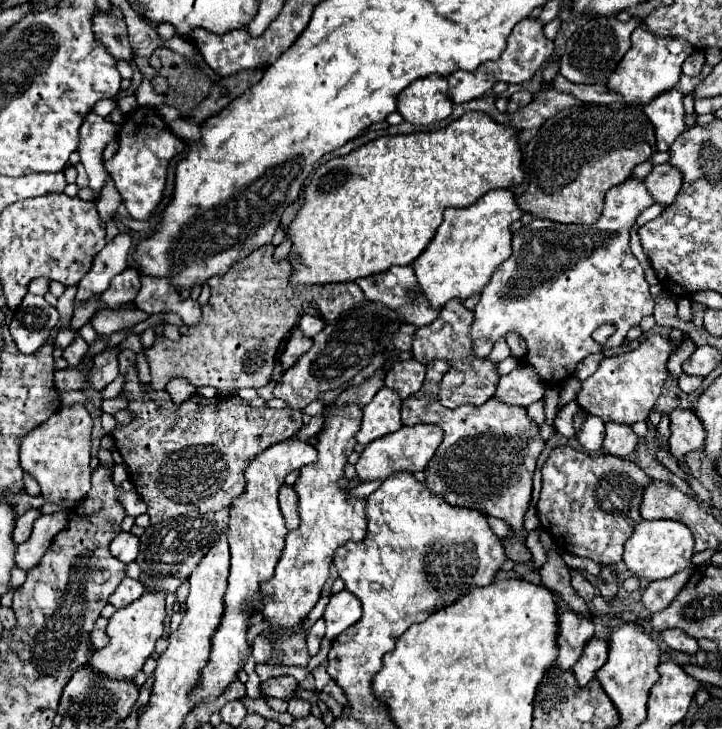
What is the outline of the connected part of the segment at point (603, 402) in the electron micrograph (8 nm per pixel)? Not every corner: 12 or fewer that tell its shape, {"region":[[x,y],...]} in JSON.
{"region":[[651,334],[603,358],[577,404],[603,422],[647,420],[683,340]]}

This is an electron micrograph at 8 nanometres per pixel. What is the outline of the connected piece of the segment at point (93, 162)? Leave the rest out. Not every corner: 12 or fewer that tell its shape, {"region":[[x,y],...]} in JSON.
{"region":[[89,112],[79,128],[79,156],[95,200],[107,180],[103,150],[115,124]]}

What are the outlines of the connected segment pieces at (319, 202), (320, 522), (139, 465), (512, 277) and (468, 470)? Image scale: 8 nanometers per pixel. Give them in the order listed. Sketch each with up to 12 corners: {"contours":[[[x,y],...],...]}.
{"contours":[[[483,112],[321,164],[289,282],[409,266],[443,210],[523,182]],[[325,406],[315,464],[293,484],[287,534],[259,610],[271,632],[301,626],[333,552],[367,534],[365,500],[339,480],[361,408]],[[143,390],[113,438],[151,524],[227,508],[299,410]],[[641,180],[591,226],[533,218],[475,306],[551,384],[653,314],[631,226]],[[427,364],[403,424],[445,430],[425,484],[501,518],[505,556],[531,562],[523,520],[545,440],[525,406],[443,408]]]}

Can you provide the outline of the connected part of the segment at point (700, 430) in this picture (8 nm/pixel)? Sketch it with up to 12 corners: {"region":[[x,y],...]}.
{"region":[[675,408],[669,444],[675,458],[703,446],[705,428],[693,410]]}

